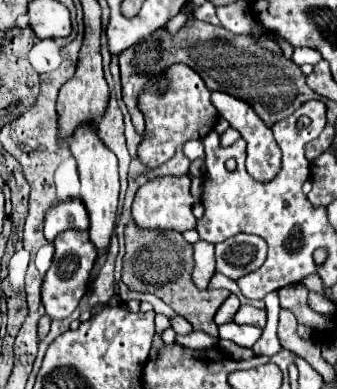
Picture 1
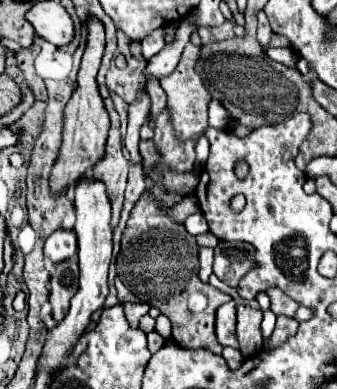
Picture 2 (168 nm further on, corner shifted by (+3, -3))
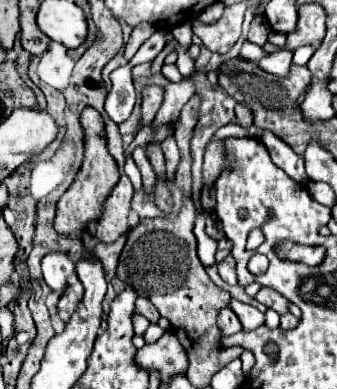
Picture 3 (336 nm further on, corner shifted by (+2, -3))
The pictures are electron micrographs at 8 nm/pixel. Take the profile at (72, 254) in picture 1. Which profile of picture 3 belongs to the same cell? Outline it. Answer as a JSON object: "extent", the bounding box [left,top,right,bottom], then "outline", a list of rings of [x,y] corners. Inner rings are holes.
{"extent":[58,273,84,321],"outline":[[[76,273],[70,275],[68,277],[68,287],[64,289],[64,293],[62,293],[60,301],[58,301],[58,315],[60,315],[62,321],[70,319],[70,315],[74,313],[78,301],[82,299],[82,293],[84,293],[84,289],[82,289],[80,279],[76,277]]]}

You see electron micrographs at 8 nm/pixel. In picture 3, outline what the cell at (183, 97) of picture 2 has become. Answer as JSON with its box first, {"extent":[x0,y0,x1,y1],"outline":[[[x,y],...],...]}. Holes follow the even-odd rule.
{"extent":[172,23,194,47],"outline":[[[190,23],[174,25],[174,27],[172,27],[172,33],[174,33],[174,39],[176,39],[182,47],[190,47],[192,37],[194,37],[194,33],[192,33],[192,25],[190,25]]]}

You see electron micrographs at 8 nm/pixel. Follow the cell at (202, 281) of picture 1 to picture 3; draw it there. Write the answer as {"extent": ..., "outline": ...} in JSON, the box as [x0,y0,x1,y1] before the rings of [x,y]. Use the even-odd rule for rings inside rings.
{"extent":[194,213,216,267],"outline":[[[198,213],[196,215],[196,227],[194,227],[194,235],[198,239],[198,257],[200,261],[210,267],[216,263],[214,255],[216,255],[216,241],[210,239],[204,231],[204,223],[206,223],[206,213]]]}

